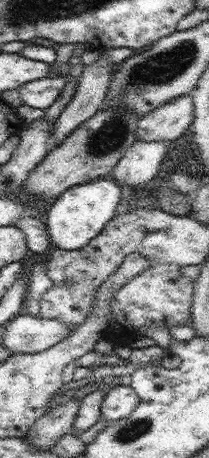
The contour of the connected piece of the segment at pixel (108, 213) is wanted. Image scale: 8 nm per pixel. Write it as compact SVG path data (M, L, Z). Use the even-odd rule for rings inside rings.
M96 180L90 184L78 184L68 188L58 196L54 204L50 204L44 212L44 224L52 242L52 248L62 250L78 250L86 246L92 238L96 238L106 224L116 216L114 208L122 204L120 200L120 184L116 180Z

